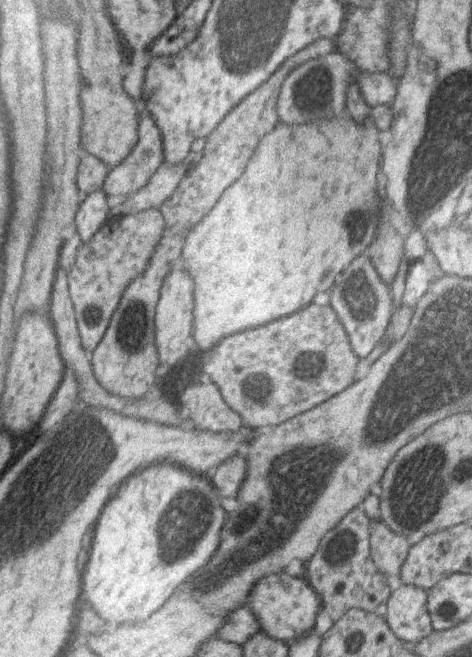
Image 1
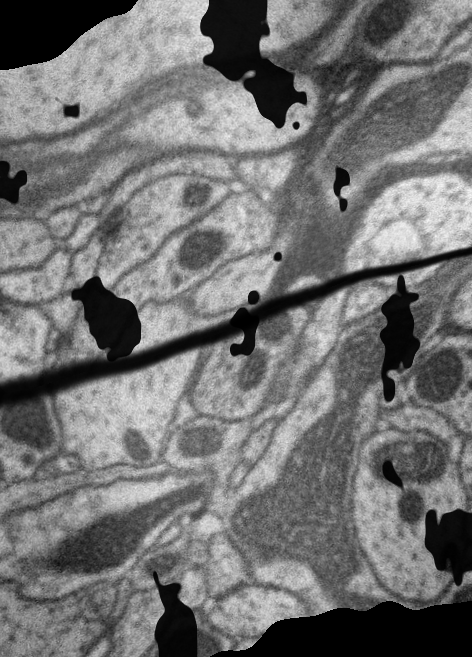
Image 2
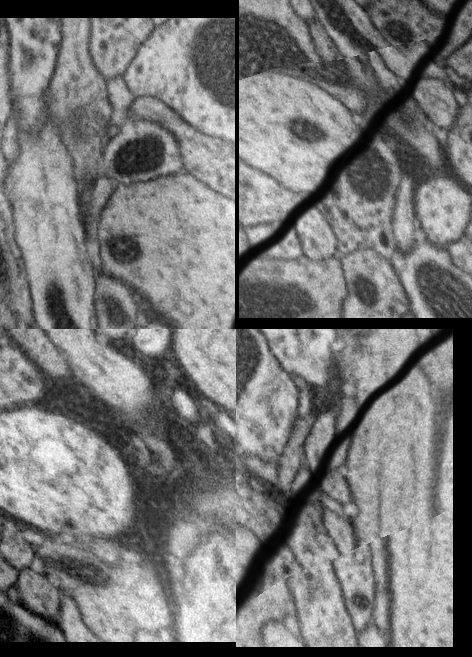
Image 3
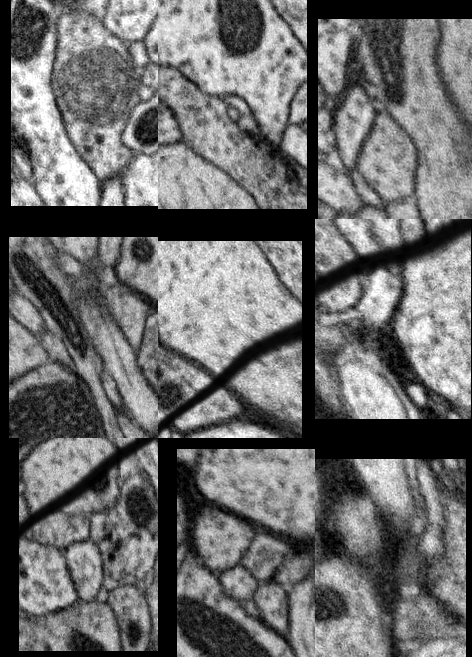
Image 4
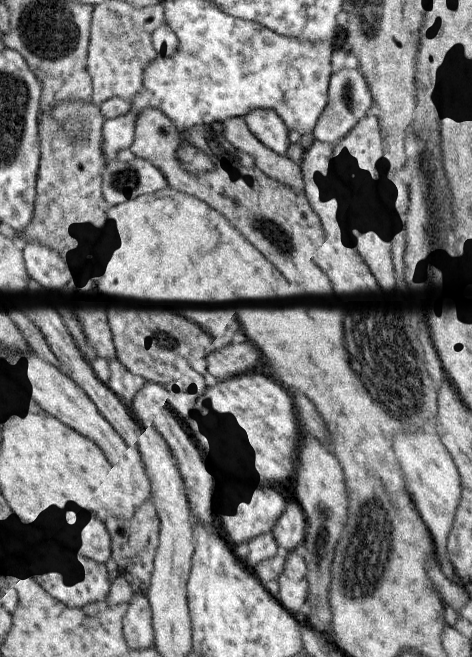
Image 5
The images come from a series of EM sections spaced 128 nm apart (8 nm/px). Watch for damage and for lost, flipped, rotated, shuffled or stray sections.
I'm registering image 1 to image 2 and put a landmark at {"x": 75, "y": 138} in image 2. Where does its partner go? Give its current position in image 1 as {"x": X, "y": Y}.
{"x": 5, "y": 202}

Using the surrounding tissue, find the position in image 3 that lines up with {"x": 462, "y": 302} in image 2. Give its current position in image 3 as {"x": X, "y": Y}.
{"x": 438, "y": 204}

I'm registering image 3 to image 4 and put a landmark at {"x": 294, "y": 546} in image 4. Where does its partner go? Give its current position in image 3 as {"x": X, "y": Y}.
{"x": 55, "y": 526}

